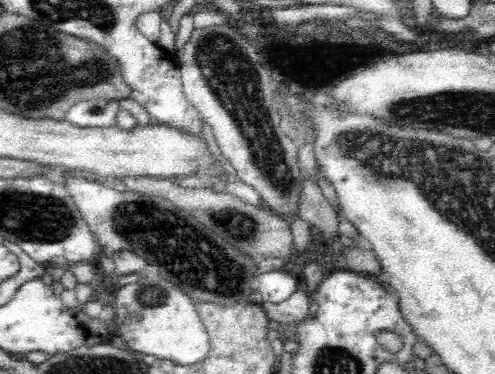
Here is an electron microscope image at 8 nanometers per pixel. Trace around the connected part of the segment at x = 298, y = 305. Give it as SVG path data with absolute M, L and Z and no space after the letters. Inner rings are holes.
M295 291L289 299L281 303L274 304L263 302L262 308L267 312L269 318L284 324L284 327L291 327L297 321L303 321L309 311L309 296L307 291Z

